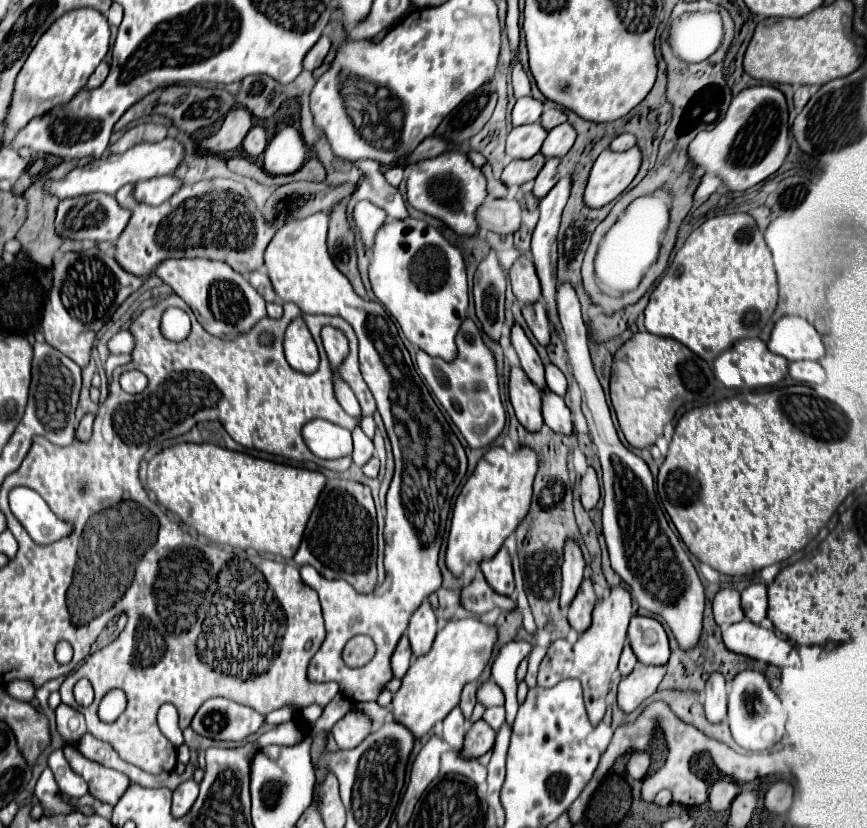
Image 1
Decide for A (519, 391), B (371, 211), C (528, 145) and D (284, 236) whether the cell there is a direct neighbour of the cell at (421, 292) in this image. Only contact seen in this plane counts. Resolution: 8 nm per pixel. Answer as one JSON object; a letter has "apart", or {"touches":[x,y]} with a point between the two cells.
{"A":"apart","B":{"touches":[375,234]},"C":"apart","D":{"touches":[385,308]}}

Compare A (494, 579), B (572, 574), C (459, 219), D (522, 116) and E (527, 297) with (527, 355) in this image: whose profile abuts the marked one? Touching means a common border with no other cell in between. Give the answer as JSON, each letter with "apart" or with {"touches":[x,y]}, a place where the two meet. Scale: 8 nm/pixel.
{"A":"apart","B":"apart","C":"apart","D":"apart","E":"apart"}

